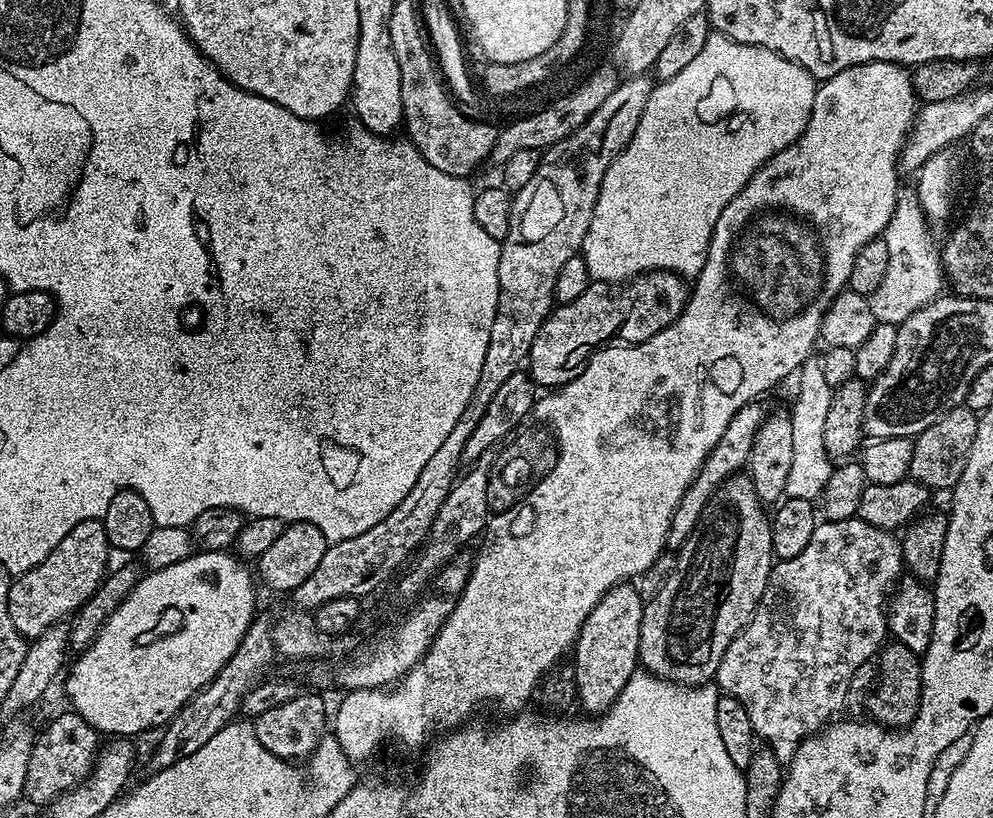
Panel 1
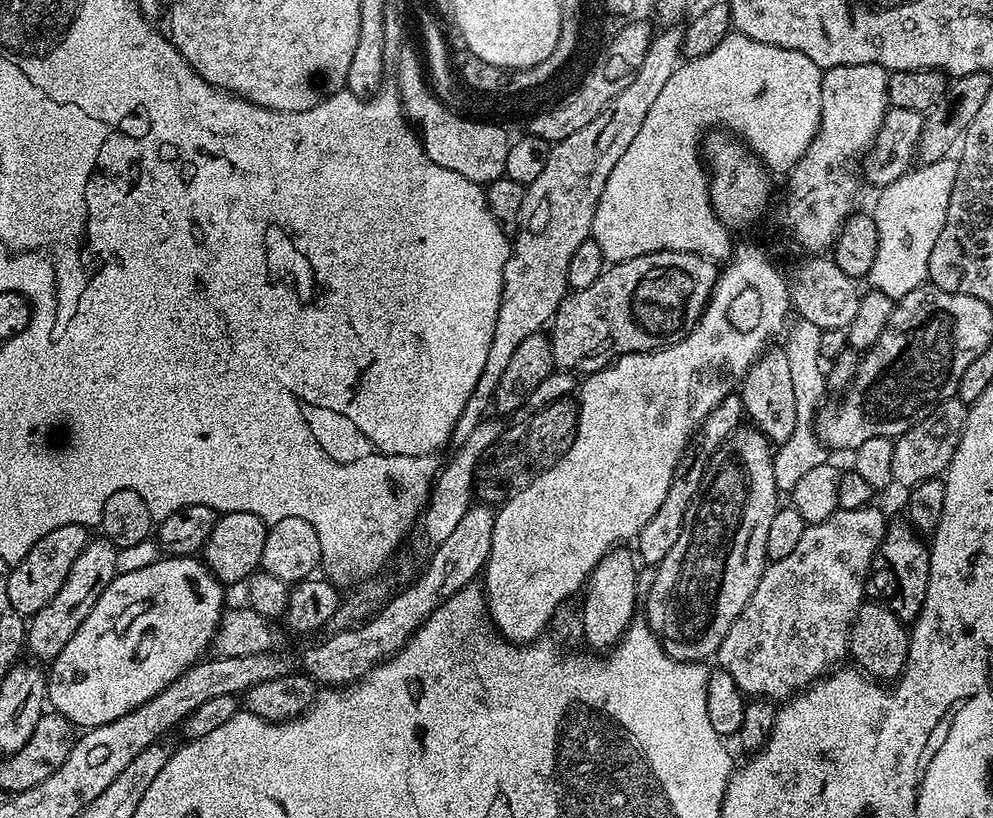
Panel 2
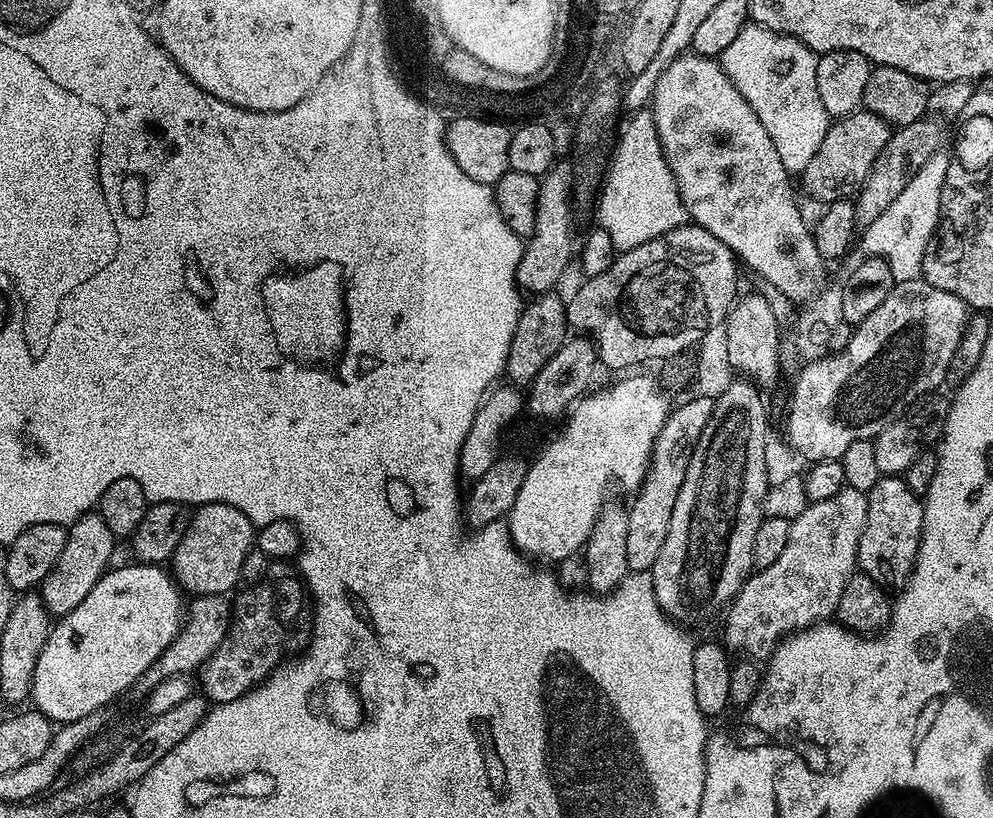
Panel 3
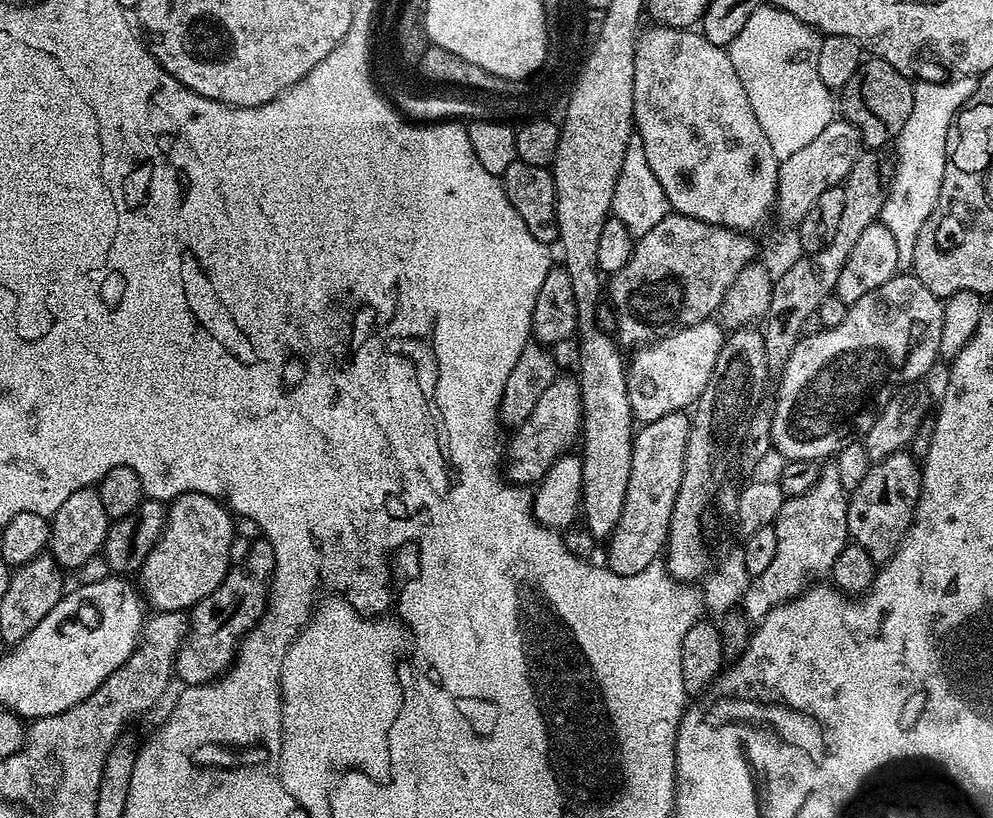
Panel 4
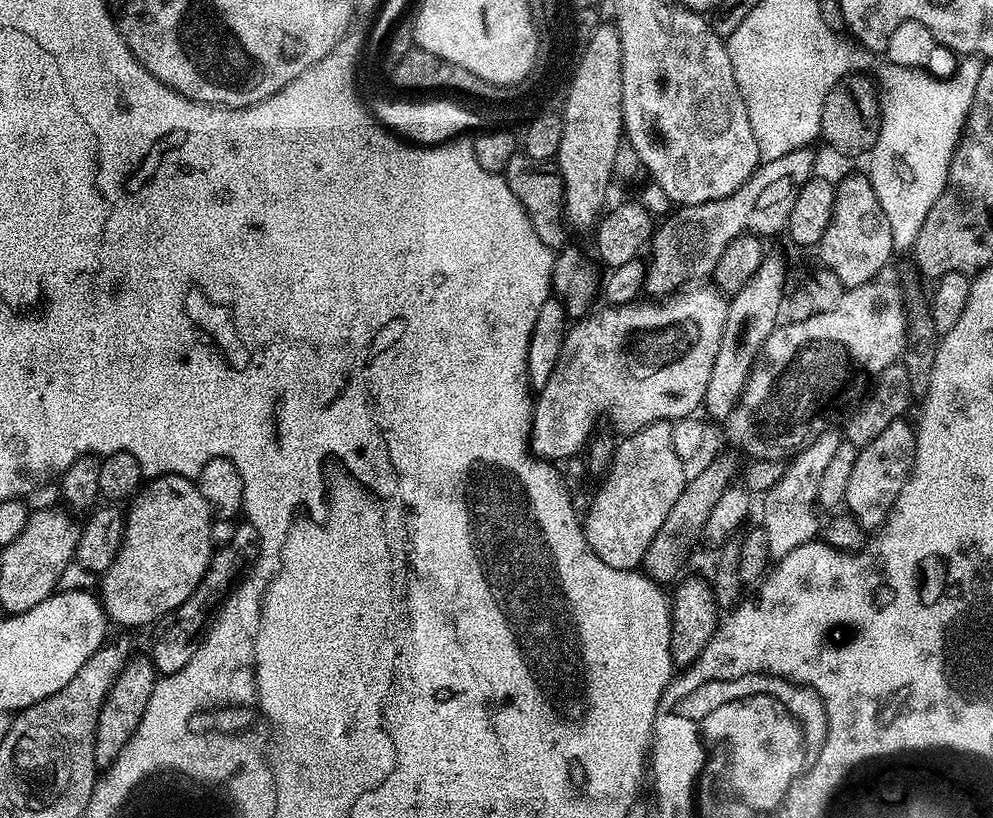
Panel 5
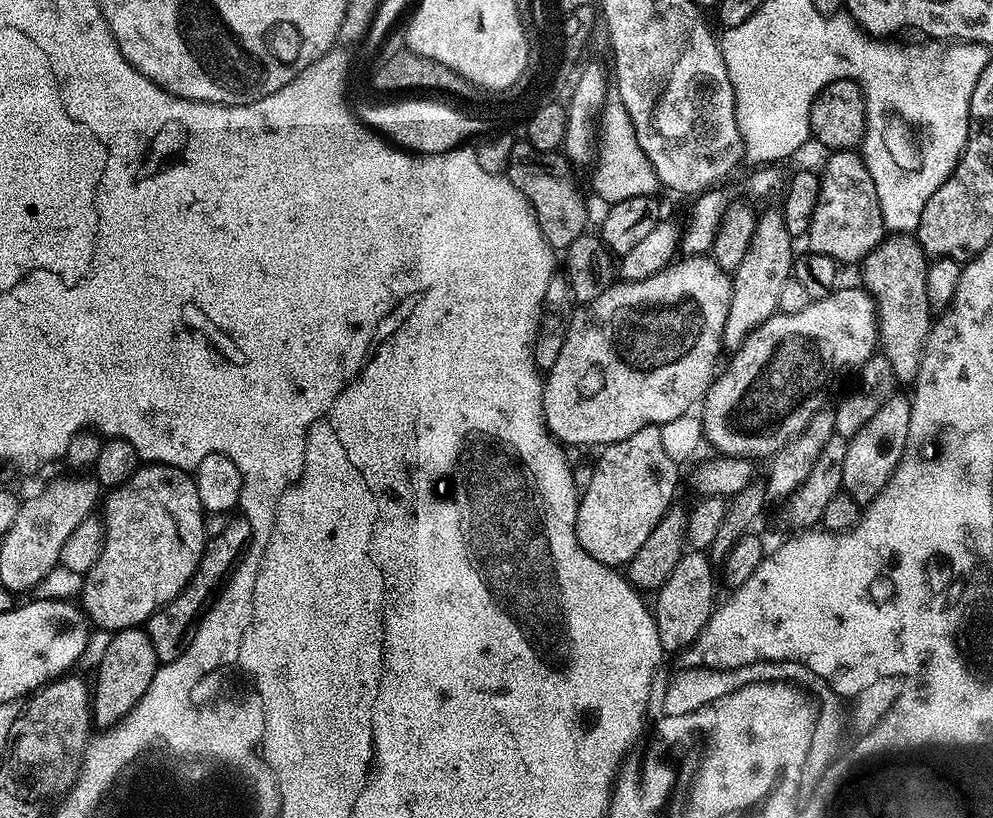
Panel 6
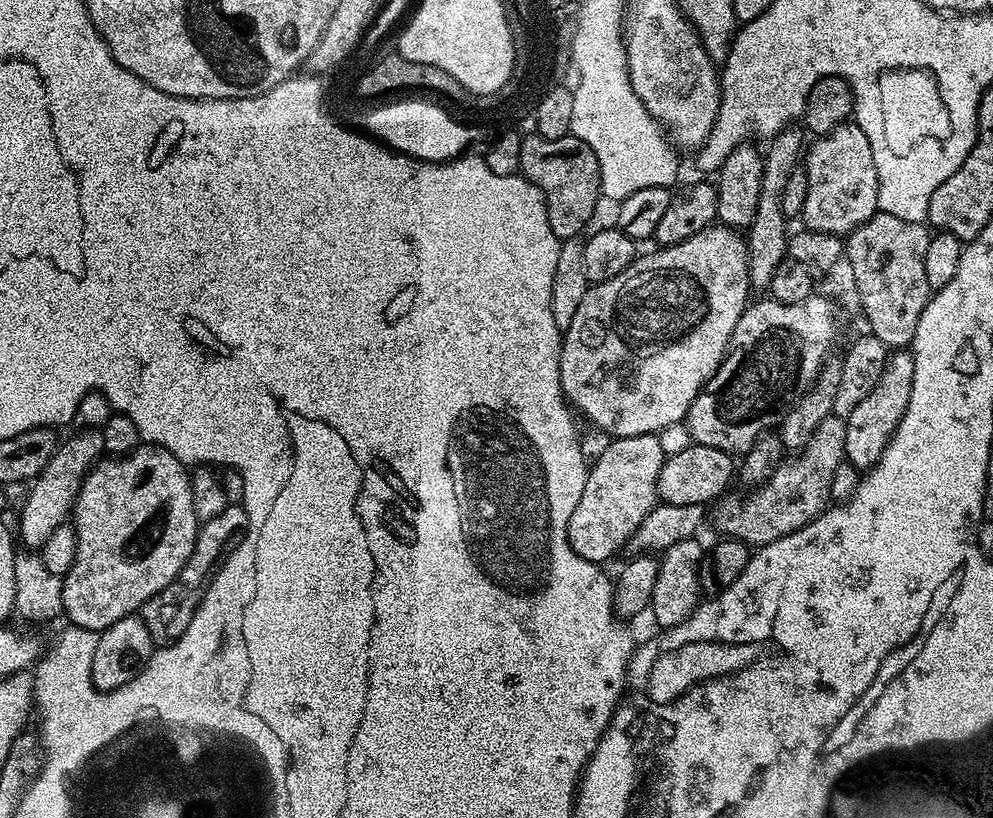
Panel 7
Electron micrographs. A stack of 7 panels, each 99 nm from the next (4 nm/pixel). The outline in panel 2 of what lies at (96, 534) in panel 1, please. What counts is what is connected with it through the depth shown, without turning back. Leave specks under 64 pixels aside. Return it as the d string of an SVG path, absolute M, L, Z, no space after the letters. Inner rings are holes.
M67 524L50 530L29 550L18 563L11 565L6 582L6 594L10 594L10 606L14 606L17 616L31 618L38 610L45 608L54 594L66 582L66 574L70 574L70 566L74 566L74 558L82 554L90 539L89 529L82 524Z

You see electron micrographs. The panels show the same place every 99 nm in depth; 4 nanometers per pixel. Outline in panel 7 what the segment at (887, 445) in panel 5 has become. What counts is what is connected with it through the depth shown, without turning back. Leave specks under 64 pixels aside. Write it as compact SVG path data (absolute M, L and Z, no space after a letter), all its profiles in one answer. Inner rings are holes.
M896 350L888 357L888 364L882 370L882 378L850 410L850 414L844 420L846 426L846 446L844 447L844 459L853 464L859 470L867 470L880 461L880 456L886 450L886 446L892 441L892 435L896 433L898 422L902 422L902 414L906 412L906 406L910 400L910 390L914 382L914 362L912 353L908 350Z

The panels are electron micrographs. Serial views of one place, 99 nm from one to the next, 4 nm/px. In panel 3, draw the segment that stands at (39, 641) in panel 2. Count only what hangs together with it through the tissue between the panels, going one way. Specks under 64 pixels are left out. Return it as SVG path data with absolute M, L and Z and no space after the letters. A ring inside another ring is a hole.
M96 510L79 516L67 529L67 534L66 546L62 546L62 554L58 554L56 567L38 586L38 593L45 606L56 618L74 610L74 606L78 606L78 602L82 602L82 598L86 598L86 594L94 590L101 576L108 570L110 552L118 543L117 537L112 535L109 526L106 526L106 522Z

